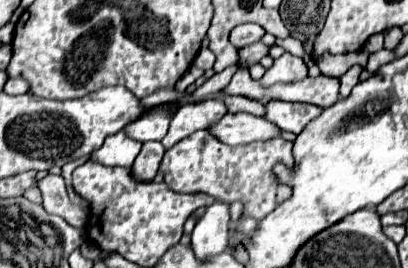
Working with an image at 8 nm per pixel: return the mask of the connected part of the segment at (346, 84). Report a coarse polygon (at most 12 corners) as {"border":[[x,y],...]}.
{"border":[[359,65],[341,75],[339,97],[349,97],[351,89],[359,83]]}

